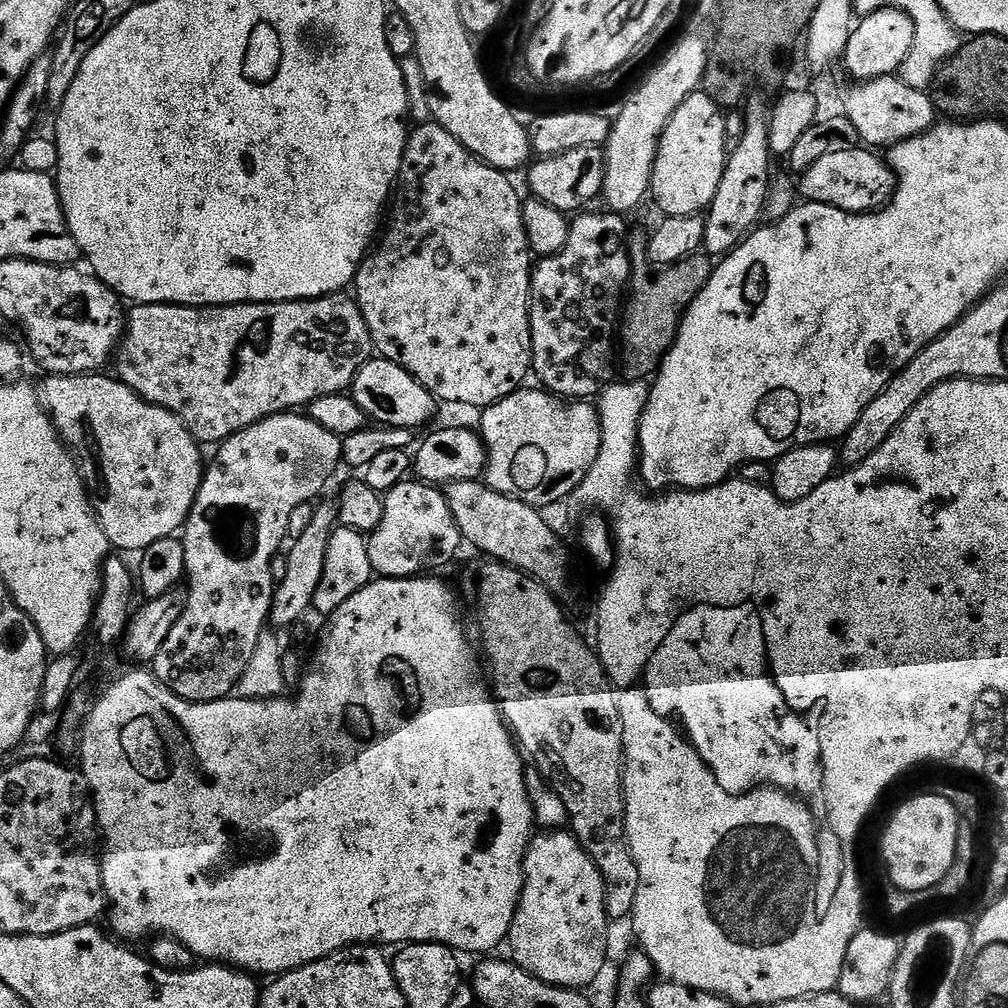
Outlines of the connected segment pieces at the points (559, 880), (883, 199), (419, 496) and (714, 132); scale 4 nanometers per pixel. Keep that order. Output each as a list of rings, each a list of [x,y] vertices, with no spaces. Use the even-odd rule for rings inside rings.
[[[568,830],[537,835],[524,854],[524,889],[506,941],[507,947],[512,947],[511,959],[542,982],[584,990],[604,968],[608,927],[604,879],[584,847]]]
[[[864,146],[826,154],[803,171],[798,180],[798,192],[805,201],[816,206],[841,208],[843,212],[874,212],[891,201],[896,193],[896,176],[875,151]]]
[[[405,482],[394,486],[384,496],[384,513],[378,526],[367,537],[368,554],[372,563],[372,571],[380,578],[411,578],[431,573],[432,568],[440,568],[448,564],[456,556],[456,547],[462,544],[458,526],[454,522],[454,514],[450,514],[448,500],[439,487],[423,482]]]
[[[698,90],[686,98],[682,106],[678,106],[666,130],[660,135],[652,167],[650,200],[664,211],[665,217],[698,216],[711,208],[714,194],[718,194],[718,182],[722,182],[726,149],[729,147],[723,115],[725,113],[711,95]]]

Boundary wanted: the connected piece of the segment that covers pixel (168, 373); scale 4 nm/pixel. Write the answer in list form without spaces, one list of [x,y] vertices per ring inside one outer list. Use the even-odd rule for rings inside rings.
[[[333,294],[331,296],[319,296],[316,300],[287,300],[284,304],[229,304],[227,306],[221,306],[218,308],[185,308],[178,304],[138,304],[135,305],[131,310],[132,313],[127,313],[126,316],[126,327],[122,332],[122,339],[114,353],[114,364],[116,360],[116,372],[114,371],[115,379],[121,380],[126,387],[130,390],[134,390],[140,395],[143,400],[147,400],[150,404],[157,404],[160,408],[165,408],[168,412],[173,412],[178,419],[184,423],[186,430],[194,439],[197,440],[201,445],[211,446],[219,445],[221,442],[228,439],[228,437],[235,434],[235,432],[241,432],[243,428],[248,428],[251,424],[256,424],[260,420],[265,420],[267,416],[278,416],[281,414],[291,413],[293,410],[303,409],[305,406],[311,404],[314,398],[322,398],[323,396],[329,396],[335,392],[343,393],[345,389],[351,385],[352,380],[358,374],[358,370],[370,359],[374,352],[374,345],[372,343],[372,335],[370,330],[366,326],[364,321],[364,315],[360,313],[360,305],[356,303],[355,299],[349,298],[344,294]]]

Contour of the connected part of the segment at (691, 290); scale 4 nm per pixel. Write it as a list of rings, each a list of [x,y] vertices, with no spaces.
[[[693,254],[686,260],[657,268],[648,262],[633,263],[632,275],[628,277],[626,299],[622,304],[622,319],[618,324],[618,372],[619,375],[620,372],[624,375],[621,377],[625,381],[647,381],[659,369],[664,355],[672,349],[672,344],[676,341],[676,331],[680,329],[680,322],[688,313],[688,307],[692,305],[694,298],[698,298],[698,294],[712,277],[713,265],[707,262],[709,263],[703,255]]]

